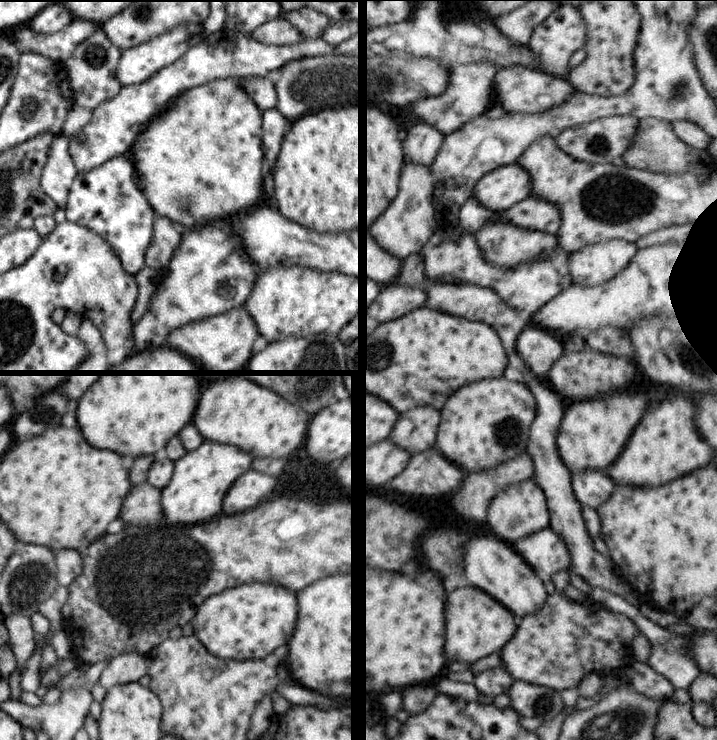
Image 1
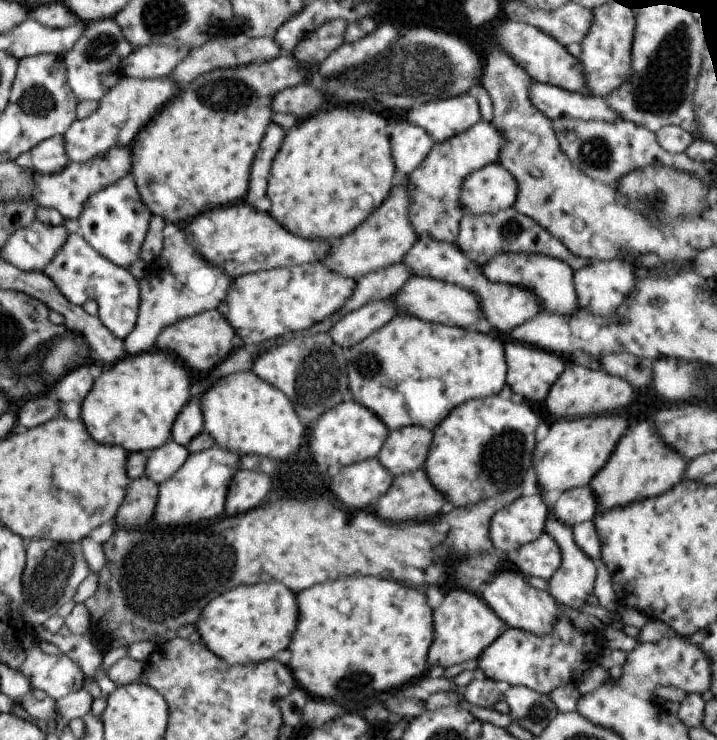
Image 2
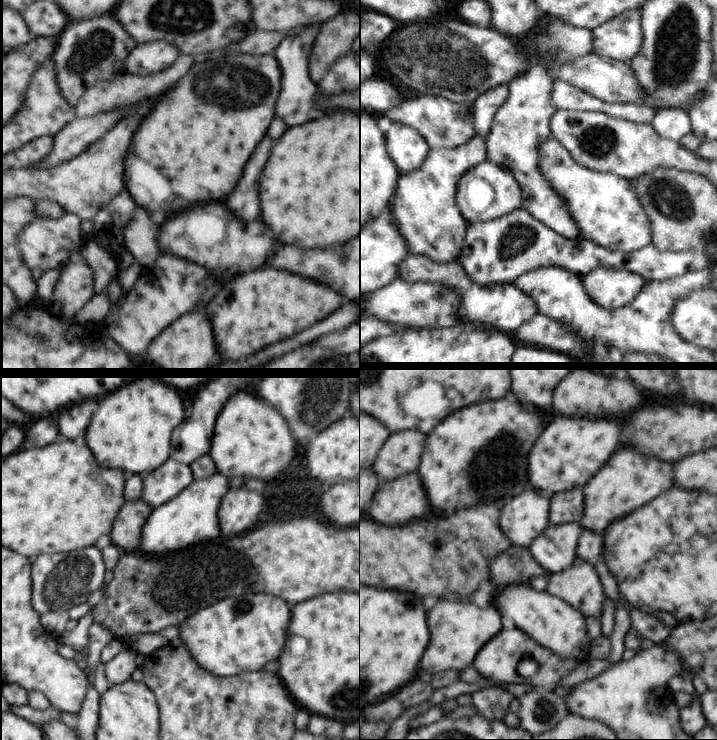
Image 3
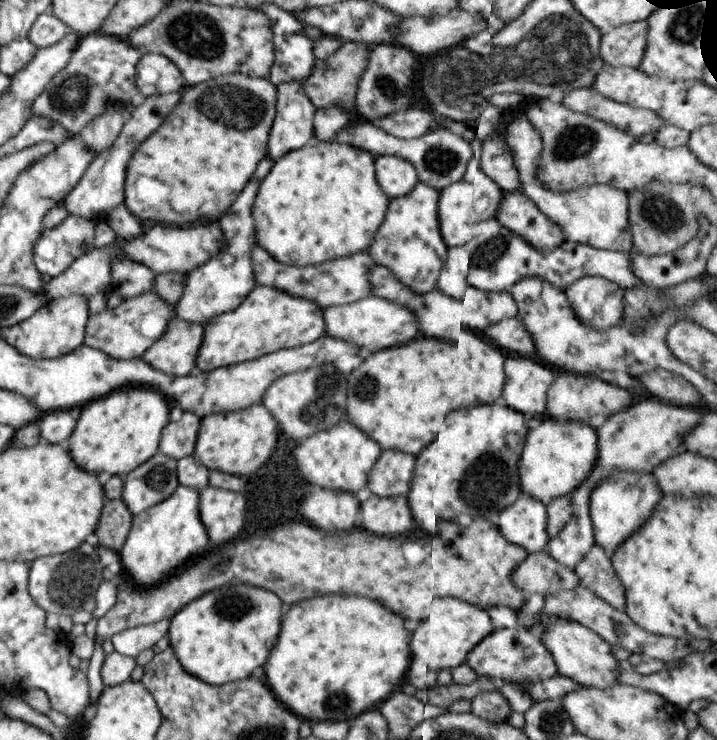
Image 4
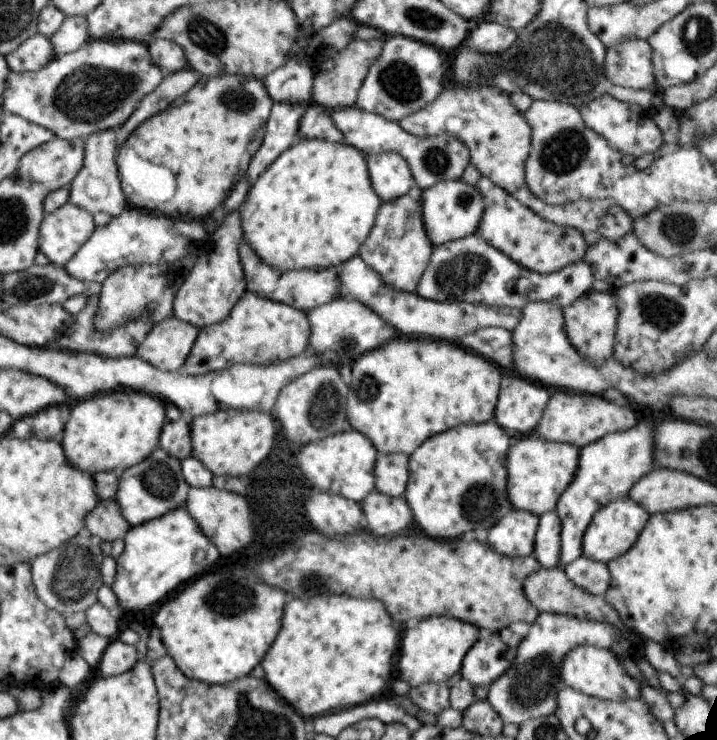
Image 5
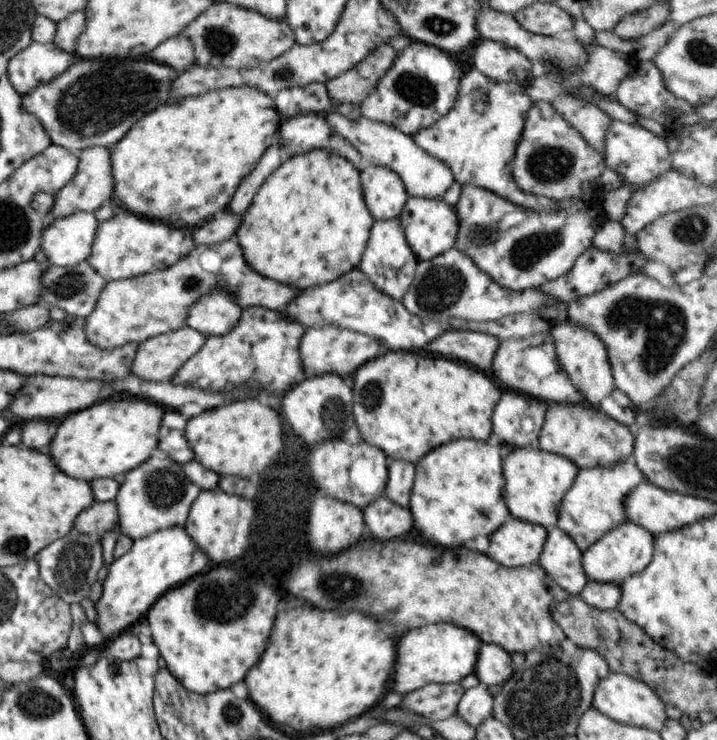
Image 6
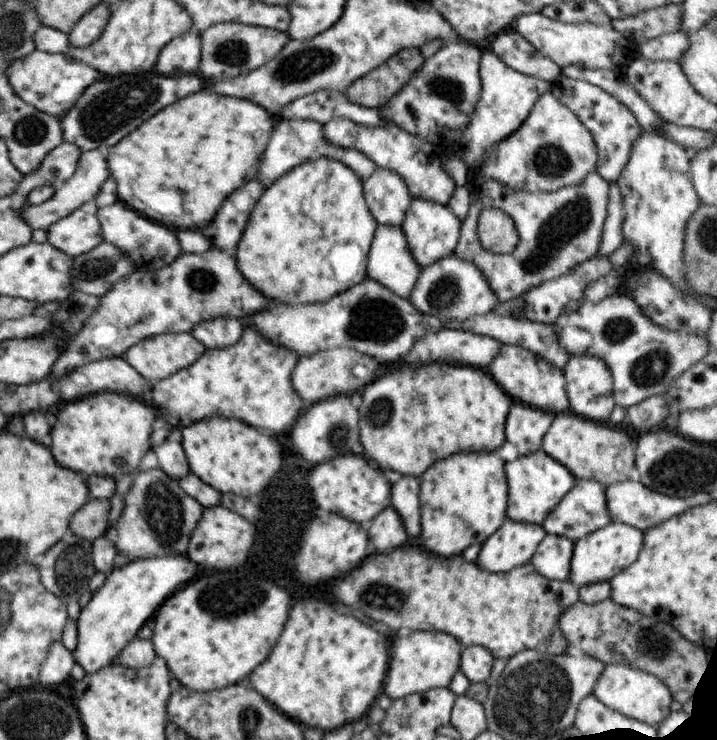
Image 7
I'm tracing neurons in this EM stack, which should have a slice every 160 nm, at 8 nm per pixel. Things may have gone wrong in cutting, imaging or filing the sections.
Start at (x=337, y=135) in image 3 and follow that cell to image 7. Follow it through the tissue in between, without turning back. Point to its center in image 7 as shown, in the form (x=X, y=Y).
(x=311, y=238)

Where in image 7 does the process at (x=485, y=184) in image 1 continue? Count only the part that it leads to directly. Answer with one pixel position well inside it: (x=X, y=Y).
(x=432, y=232)

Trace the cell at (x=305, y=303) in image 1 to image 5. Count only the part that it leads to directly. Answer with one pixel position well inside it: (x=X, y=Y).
(x=257, y=332)

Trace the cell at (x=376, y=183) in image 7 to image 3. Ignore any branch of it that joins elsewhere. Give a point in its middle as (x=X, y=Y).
(x=408, y=148)

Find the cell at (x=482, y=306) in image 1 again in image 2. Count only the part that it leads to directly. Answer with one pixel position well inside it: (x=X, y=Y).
(x=429, y=300)

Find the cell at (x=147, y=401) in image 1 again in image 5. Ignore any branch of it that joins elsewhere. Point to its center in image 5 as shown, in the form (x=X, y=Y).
(x=104, y=434)

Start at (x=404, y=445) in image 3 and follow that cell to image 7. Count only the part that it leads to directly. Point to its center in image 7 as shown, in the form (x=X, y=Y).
(x=405, y=492)

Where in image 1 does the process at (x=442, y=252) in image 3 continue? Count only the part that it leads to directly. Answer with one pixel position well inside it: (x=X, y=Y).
(x=668, y=89)

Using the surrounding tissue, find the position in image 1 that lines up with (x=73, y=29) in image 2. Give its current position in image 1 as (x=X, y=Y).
(x=68, y=34)

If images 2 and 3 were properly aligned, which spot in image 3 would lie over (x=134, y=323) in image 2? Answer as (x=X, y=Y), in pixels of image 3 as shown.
(x=137, y=324)

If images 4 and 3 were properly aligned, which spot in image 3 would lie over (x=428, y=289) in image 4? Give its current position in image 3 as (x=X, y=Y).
(x=436, y=280)

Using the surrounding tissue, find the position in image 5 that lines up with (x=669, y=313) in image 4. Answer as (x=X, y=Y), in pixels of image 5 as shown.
(x=674, y=322)

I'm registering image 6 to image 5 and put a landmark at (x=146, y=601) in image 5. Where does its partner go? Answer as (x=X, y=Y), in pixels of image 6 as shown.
(x=143, y=597)

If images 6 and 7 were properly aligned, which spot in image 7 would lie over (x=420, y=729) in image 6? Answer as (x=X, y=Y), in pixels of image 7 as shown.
(x=413, y=733)

